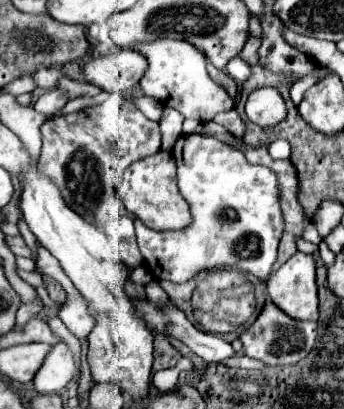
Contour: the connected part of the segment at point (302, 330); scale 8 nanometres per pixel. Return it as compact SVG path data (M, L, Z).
M266 301L264 311L254 321L254 325L250 325L240 335L240 341L242 341L242 353L246 357L258 359L258 361L266 363L268 367L276 367L276 365L296 365L298 361L302 361L312 351L316 335L318 335L316 323L294 321L288 315L284 315L278 307L274 307L270 301Z

